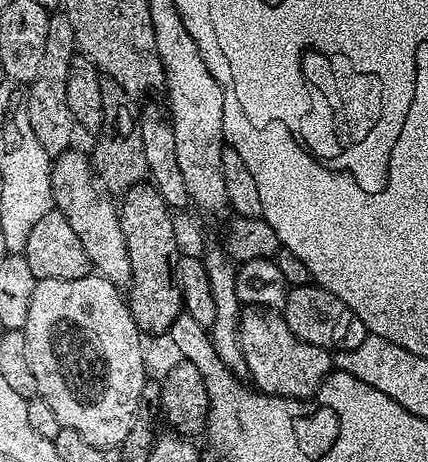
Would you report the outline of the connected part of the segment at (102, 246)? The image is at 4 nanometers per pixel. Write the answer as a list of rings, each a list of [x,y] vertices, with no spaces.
[[[78,149],[64,151],[51,165],[51,198],[54,206],[69,221],[73,233],[85,245],[92,268],[104,279],[120,289],[131,282],[129,249],[125,249],[125,233],[121,233],[119,213],[116,204],[111,204],[112,196],[97,182],[90,158]]]

